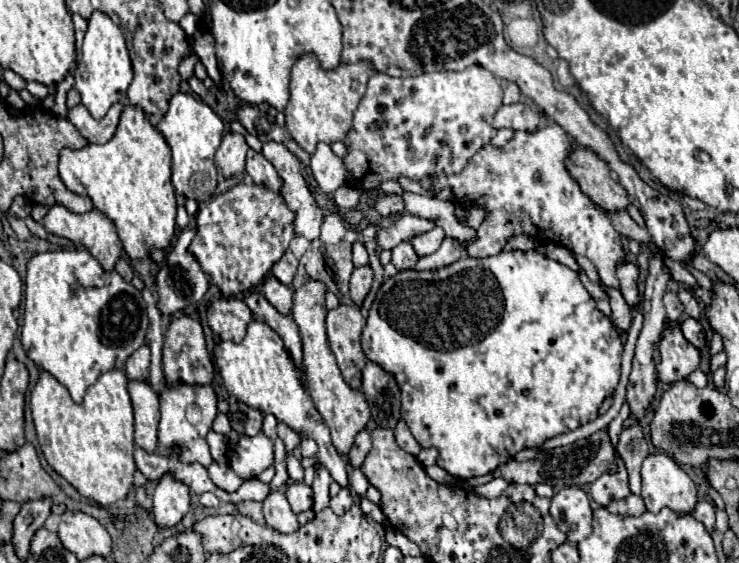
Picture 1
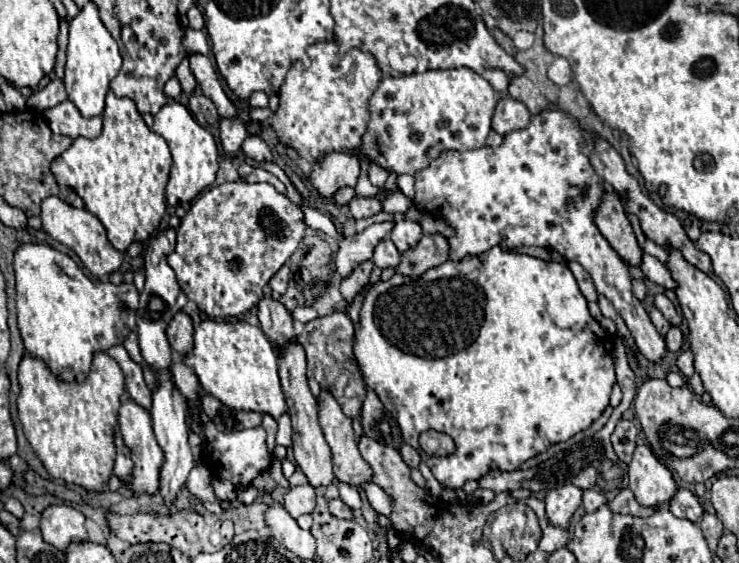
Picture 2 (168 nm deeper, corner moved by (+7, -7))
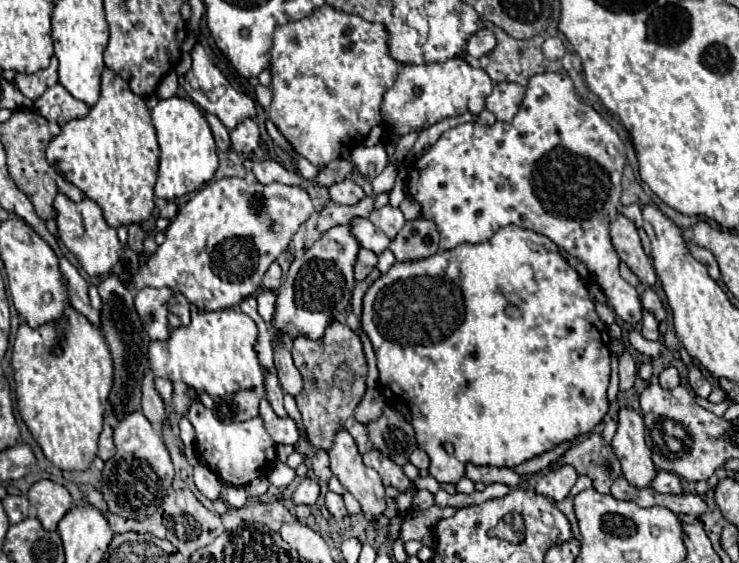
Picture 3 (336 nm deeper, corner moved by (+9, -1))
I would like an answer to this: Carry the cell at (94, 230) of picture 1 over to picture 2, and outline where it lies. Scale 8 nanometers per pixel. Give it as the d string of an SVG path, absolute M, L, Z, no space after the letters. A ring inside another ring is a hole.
M49 197L41 203L41 221L43 221L43 231L47 235L51 235L55 241L71 247L93 277L103 279L109 273L119 271L119 267L123 263L123 253L119 253L117 249L111 247L107 233L105 233L105 227L87 209L77 209L77 207L63 203L59 197Z

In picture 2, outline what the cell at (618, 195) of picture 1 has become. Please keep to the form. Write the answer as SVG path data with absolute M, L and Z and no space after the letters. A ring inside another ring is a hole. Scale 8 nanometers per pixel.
M603 193L601 203L595 211L595 225L609 241L609 245L619 253L619 257L631 265L641 263L641 247L633 235L631 223L623 211L621 199L615 193Z

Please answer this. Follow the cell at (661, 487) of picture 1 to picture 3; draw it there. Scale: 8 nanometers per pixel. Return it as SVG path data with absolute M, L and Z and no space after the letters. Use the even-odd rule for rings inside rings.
M631 407L619 409L619 427L611 447L619 457L623 477L635 487L647 487L655 475L655 465L645 445L643 417Z

